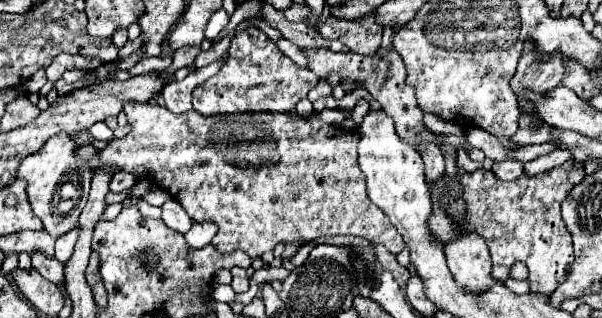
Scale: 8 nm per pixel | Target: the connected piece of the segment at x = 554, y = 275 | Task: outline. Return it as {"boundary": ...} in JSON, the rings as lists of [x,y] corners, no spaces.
{"boundary":[[[567,161],[535,177],[521,175],[515,181],[499,181],[493,171],[459,171],[463,195],[467,197],[467,221],[487,241],[497,281],[507,281],[511,265],[523,261],[529,267],[529,289],[533,293],[553,293],[567,279],[567,265],[575,259],[571,235],[561,219],[561,201],[585,177],[581,165]]]}

